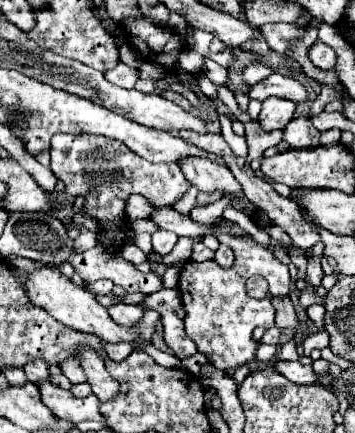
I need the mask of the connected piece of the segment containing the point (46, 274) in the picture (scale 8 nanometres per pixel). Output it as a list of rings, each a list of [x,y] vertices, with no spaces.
[[[42,268],[42,270],[36,270],[36,272],[30,272],[28,274],[28,294],[30,294],[30,300],[44,308],[46,312],[50,312],[58,322],[62,322],[64,326],[72,328],[72,330],[78,330],[78,332],[84,332],[84,334],[94,334],[94,336],[100,336],[102,342],[128,342],[132,344],[134,348],[138,348],[138,342],[136,340],[142,340],[144,344],[150,344],[150,338],[154,334],[154,326],[158,324],[160,316],[158,312],[154,310],[146,310],[144,316],[142,316],[142,324],[136,324],[134,328],[124,328],[124,326],[118,326],[106,312],[104,306],[100,306],[94,298],[94,294],[90,294],[86,288],[82,286],[76,286],[72,280],[68,280],[66,276],[62,276],[58,270],[54,268]]]

